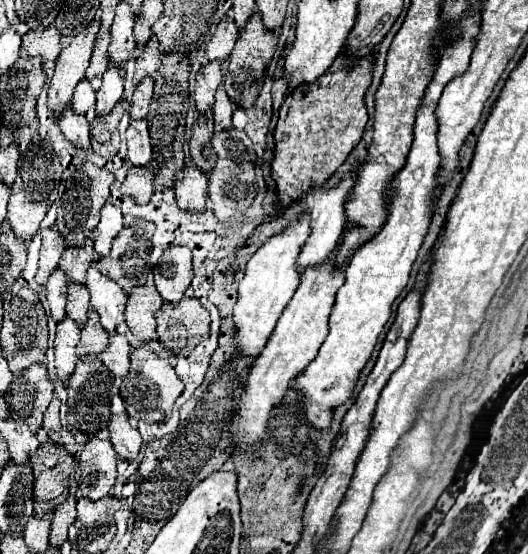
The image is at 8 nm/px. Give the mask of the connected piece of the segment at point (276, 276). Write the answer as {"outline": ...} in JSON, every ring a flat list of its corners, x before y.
{"outline":[[302,215,296,223,292,223,282,235,272,237,266,245,262,245,256,255,246,265,246,275,238,283,238,299,234,305,234,347,240,351,240,357,256,359,266,347,278,317,284,307,292,299,298,289,300,275,296,271,296,257,300,247,310,235,310,215]]}

